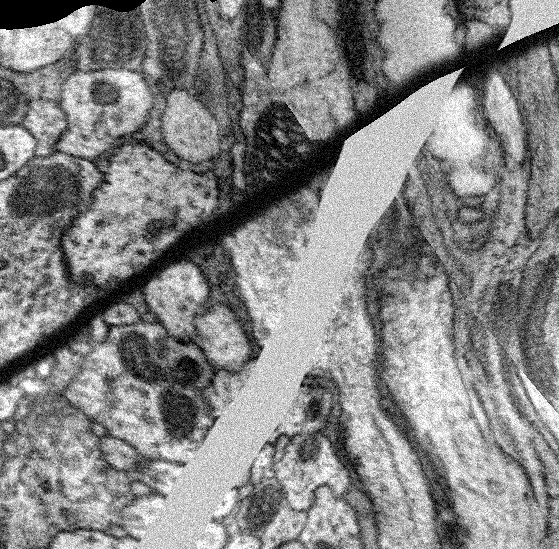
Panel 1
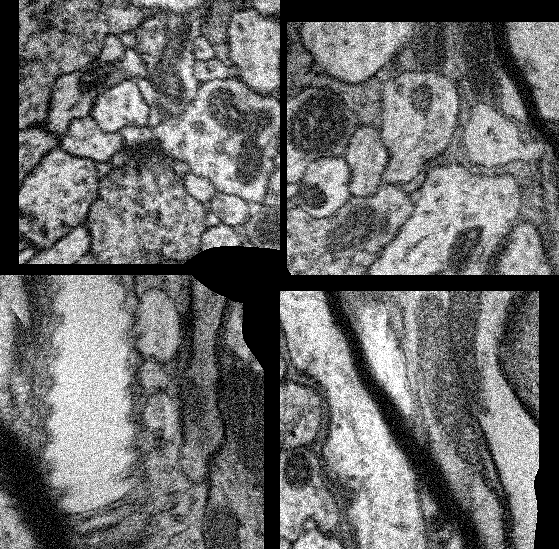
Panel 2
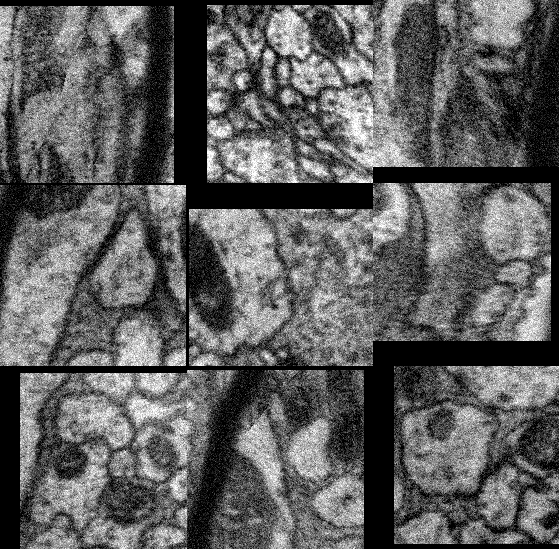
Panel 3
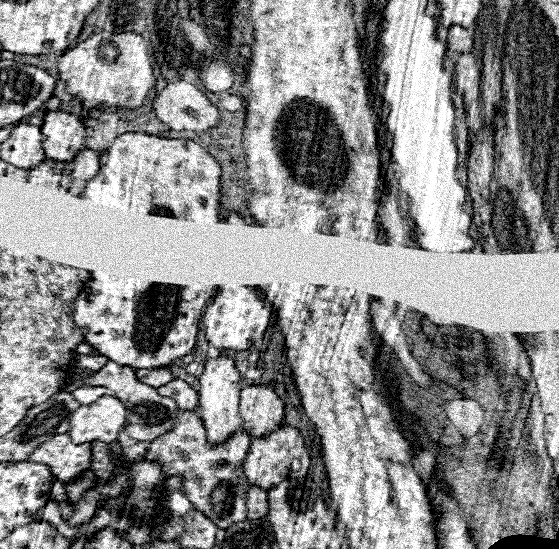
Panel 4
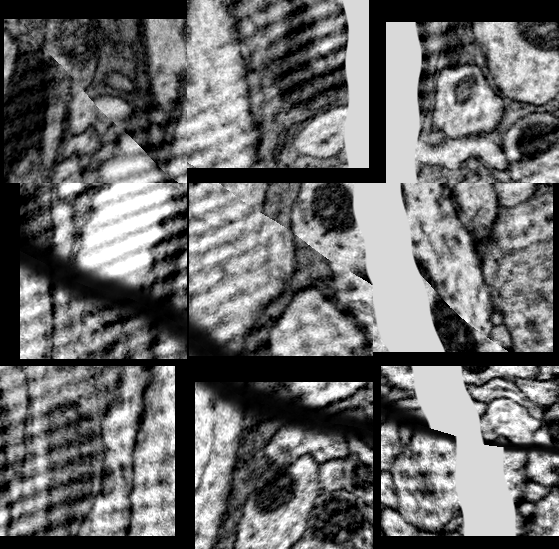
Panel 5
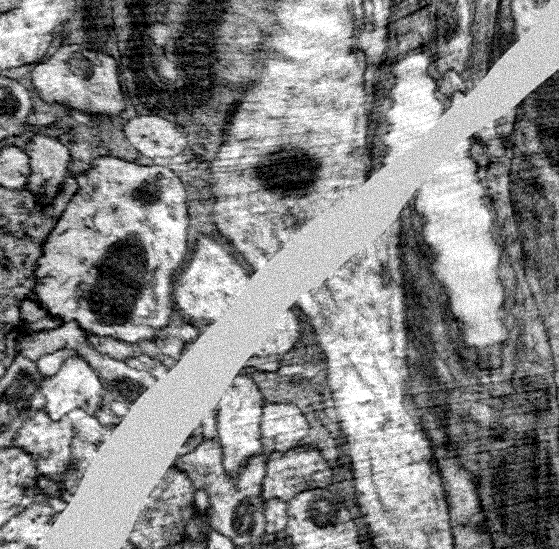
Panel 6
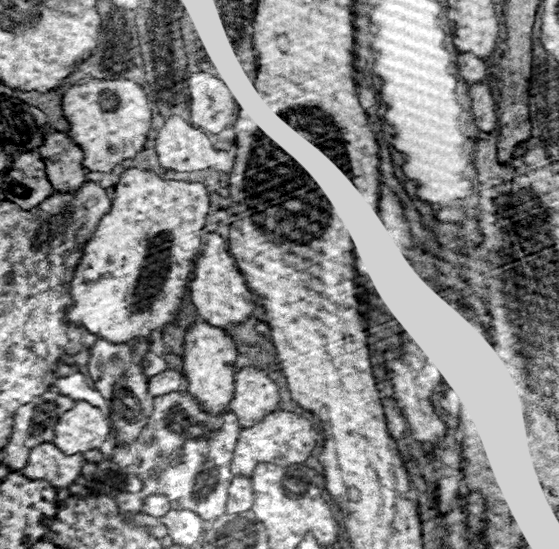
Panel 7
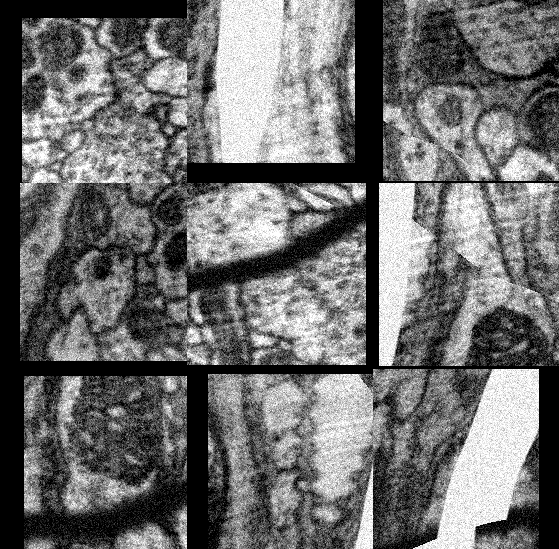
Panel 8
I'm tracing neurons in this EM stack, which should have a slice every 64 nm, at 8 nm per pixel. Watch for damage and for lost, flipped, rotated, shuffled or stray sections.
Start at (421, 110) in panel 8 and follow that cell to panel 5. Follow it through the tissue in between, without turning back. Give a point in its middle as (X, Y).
(462, 103)

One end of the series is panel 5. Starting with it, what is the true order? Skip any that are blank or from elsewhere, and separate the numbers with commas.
5, 6, 4, 3, 7, 2, 1, 8

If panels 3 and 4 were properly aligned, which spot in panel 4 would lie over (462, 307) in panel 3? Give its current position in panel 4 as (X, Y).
(483, 85)

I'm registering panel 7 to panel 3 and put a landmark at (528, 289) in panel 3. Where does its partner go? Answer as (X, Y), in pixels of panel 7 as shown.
(459, 91)

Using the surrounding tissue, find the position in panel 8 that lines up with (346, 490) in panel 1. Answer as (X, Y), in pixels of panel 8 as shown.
(61, 321)

